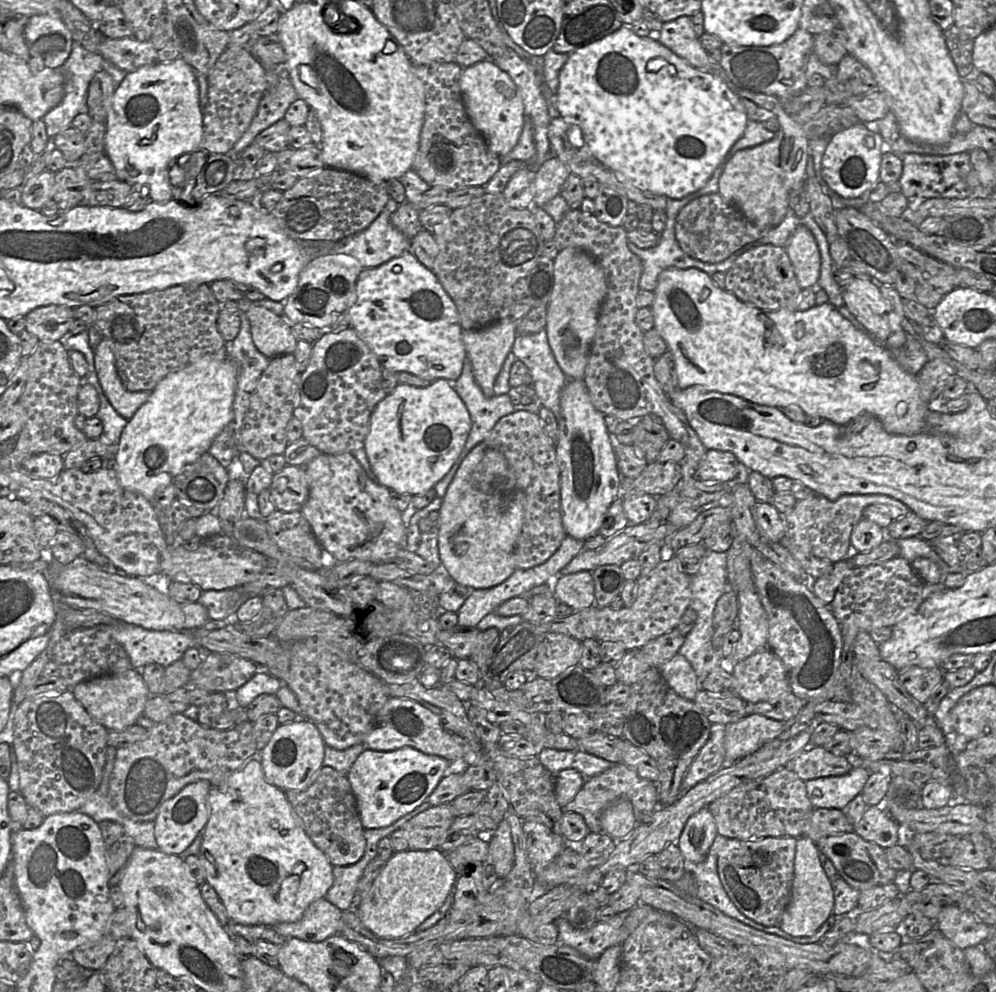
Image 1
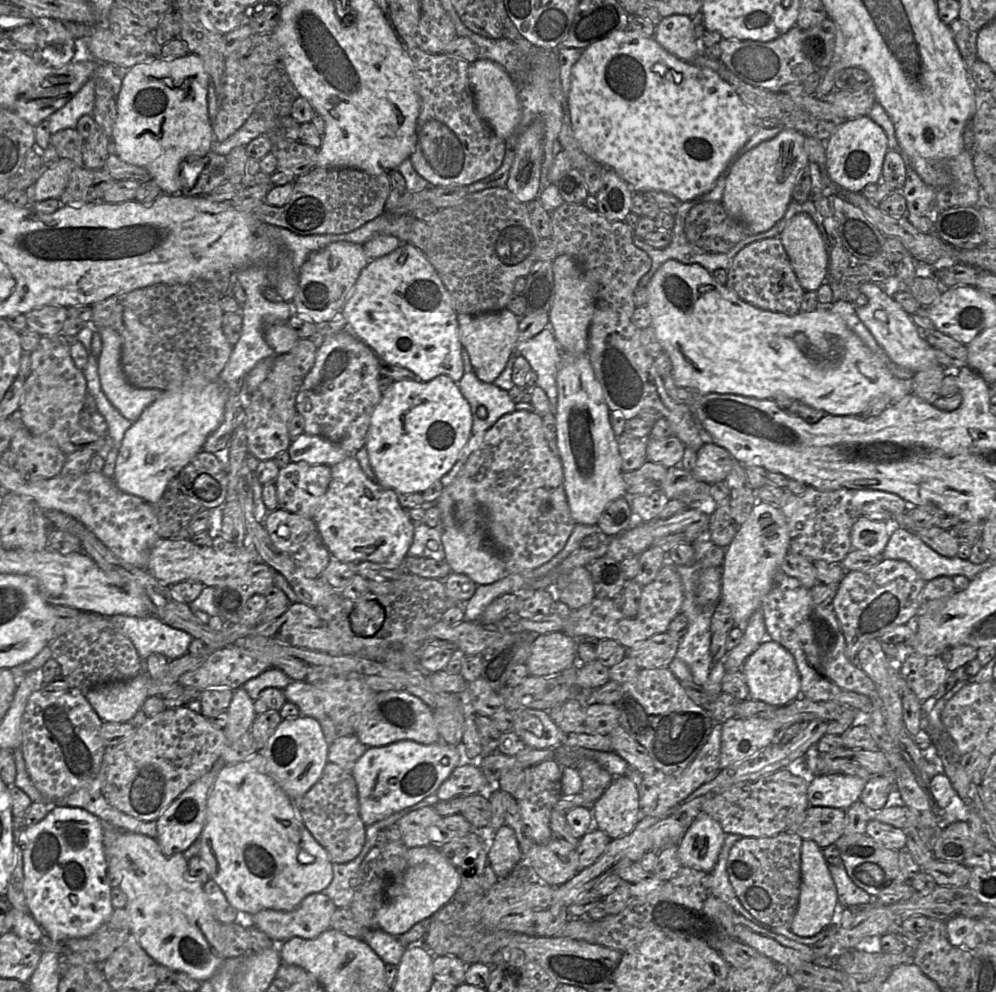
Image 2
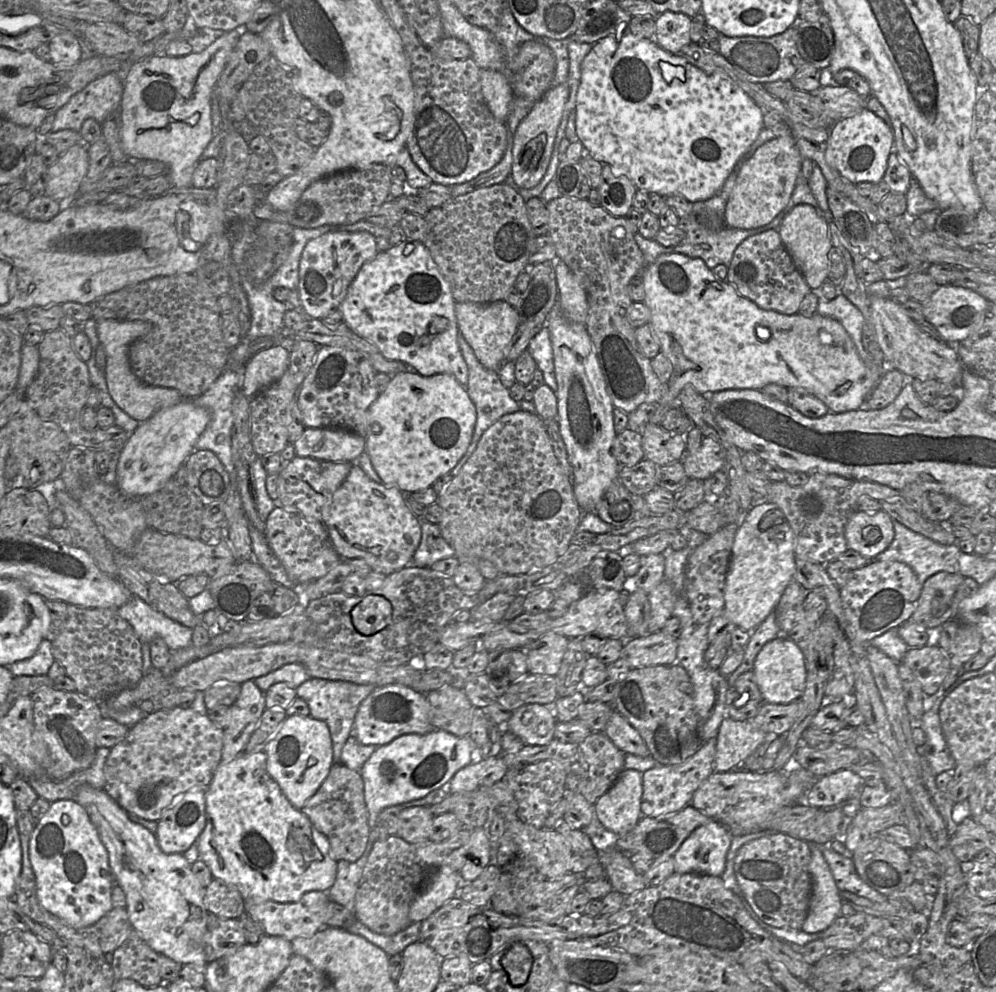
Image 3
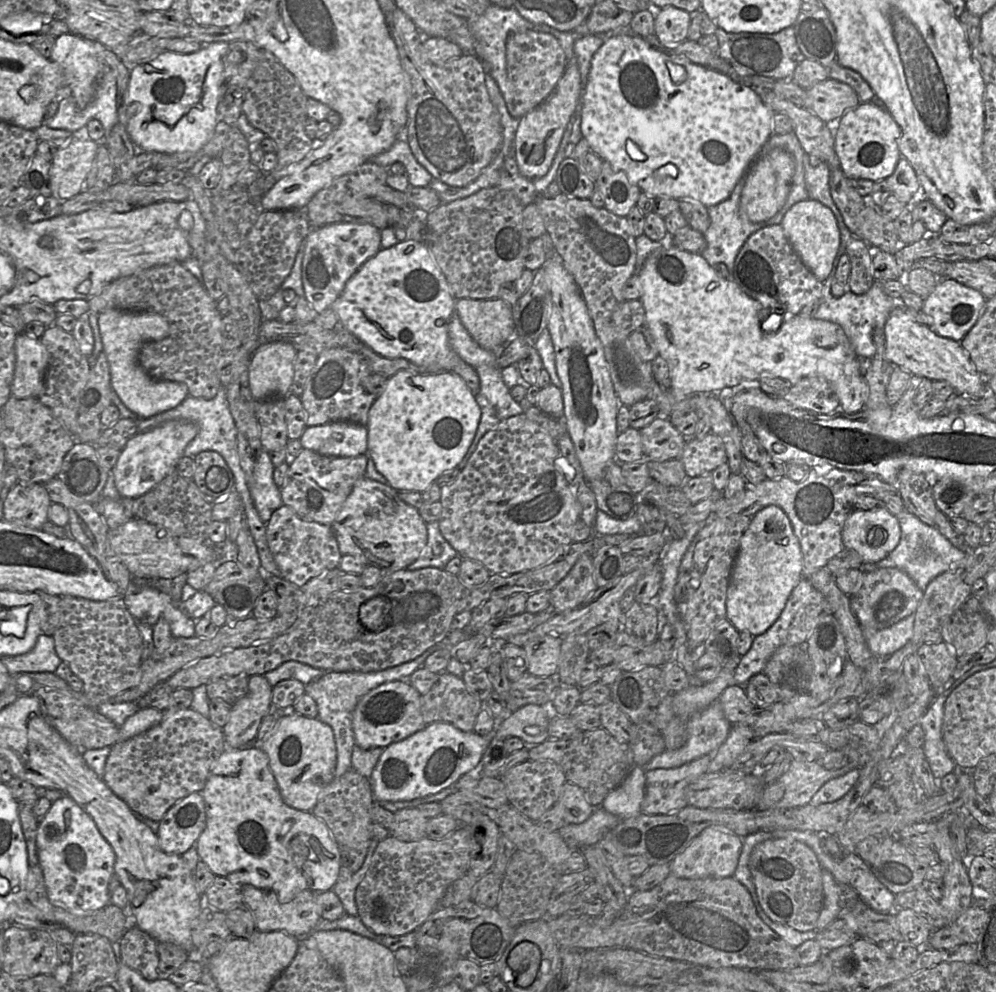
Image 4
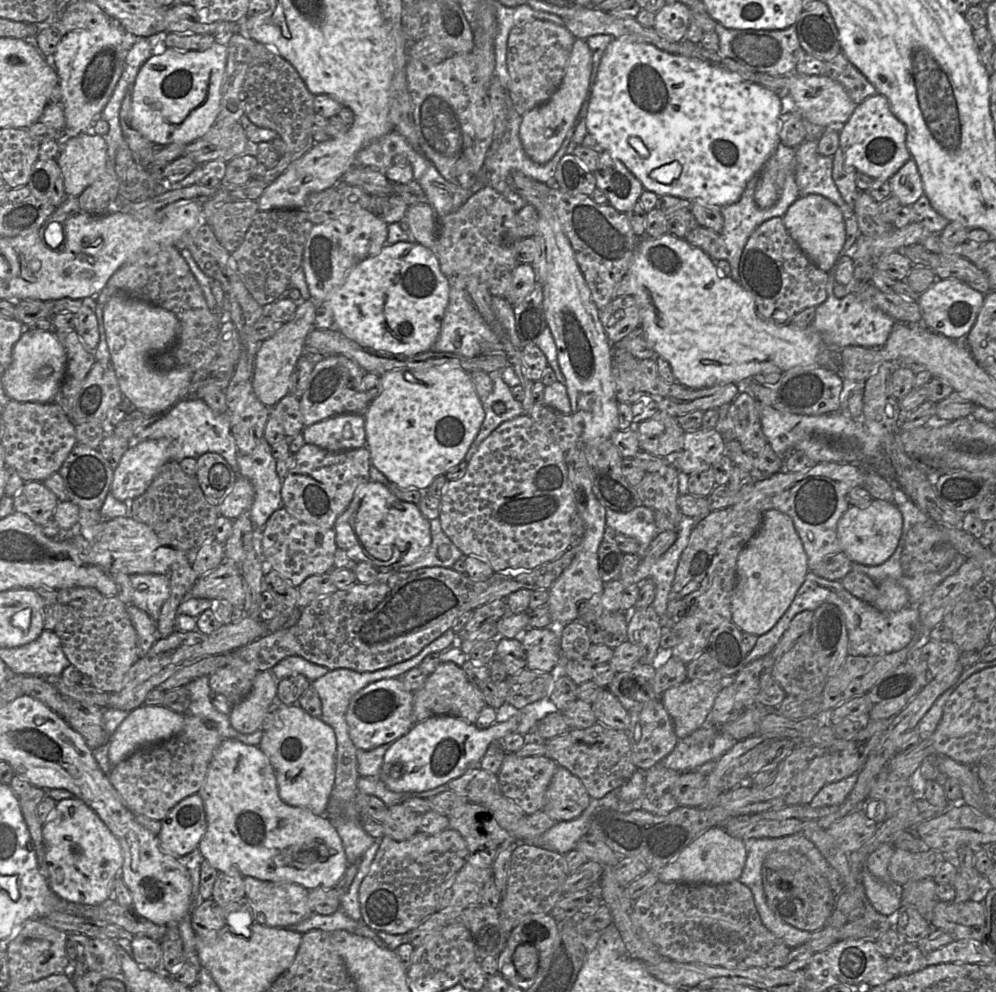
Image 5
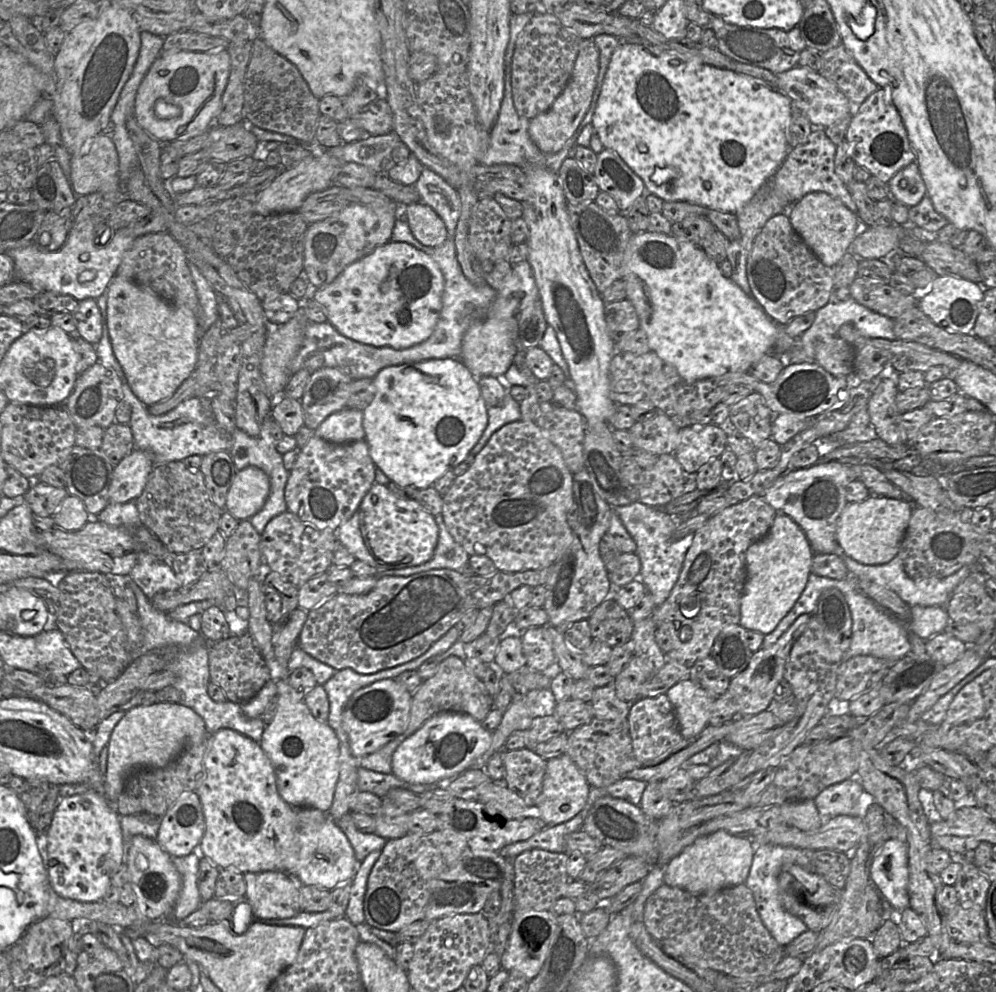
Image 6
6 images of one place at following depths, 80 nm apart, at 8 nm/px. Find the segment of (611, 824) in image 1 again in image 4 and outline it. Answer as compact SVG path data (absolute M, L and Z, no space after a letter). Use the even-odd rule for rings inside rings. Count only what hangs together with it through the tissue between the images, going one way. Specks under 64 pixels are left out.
M635 765L623 782L605 797L601 807L619 820L641 813L645 795L645 773L642 767Z

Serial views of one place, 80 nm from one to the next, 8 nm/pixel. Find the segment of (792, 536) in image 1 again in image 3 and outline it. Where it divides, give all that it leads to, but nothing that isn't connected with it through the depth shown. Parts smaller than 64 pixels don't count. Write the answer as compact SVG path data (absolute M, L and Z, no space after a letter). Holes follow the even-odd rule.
M813 474L801 486L790 486L786 481L772 482L767 496L756 497L753 505L768 502L777 505L785 515L795 537L796 559L825 565L848 549L844 531L851 515L856 512L857 500L868 495L879 501L900 495L889 486L844 478L834 474Z

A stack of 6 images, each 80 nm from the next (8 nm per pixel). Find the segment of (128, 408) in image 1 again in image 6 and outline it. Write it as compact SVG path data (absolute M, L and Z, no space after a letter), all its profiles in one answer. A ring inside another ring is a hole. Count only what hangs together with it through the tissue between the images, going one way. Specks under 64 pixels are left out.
M115 275L106 294L110 342L133 394L148 407L170 398L196 367L200 342L198 318L189 309L175 306L122 276Z

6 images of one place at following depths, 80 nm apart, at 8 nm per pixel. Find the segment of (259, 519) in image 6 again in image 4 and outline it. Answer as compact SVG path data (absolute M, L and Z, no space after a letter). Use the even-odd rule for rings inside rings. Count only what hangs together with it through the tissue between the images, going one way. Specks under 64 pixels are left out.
M262 450L249 482L249 491L260 519L267 523L273 512L283 505L281 489L273 480L275 467L269 452Z

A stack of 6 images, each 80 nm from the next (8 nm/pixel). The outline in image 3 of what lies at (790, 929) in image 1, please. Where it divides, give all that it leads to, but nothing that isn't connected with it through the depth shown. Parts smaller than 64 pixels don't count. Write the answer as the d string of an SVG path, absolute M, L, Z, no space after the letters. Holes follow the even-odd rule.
M815 844L811 846L809 872L812 877L812 895L808 915L801 928L806 933L826 930L840 916L842 901L831 870Z

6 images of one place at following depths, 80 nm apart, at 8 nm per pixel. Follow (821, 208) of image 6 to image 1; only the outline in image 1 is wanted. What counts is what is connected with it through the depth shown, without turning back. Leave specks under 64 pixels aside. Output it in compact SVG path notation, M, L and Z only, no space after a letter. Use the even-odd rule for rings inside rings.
M799 225L790 235L786 244L789 256L800 287L812 288L820 275L820 252L811 231Z

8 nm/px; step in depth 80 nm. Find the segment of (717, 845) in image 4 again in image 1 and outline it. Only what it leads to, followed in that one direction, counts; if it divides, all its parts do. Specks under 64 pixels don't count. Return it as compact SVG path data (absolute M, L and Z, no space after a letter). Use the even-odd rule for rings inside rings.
M708 807L692 815L676 843L688 864L703 862L717 836L717 828Z

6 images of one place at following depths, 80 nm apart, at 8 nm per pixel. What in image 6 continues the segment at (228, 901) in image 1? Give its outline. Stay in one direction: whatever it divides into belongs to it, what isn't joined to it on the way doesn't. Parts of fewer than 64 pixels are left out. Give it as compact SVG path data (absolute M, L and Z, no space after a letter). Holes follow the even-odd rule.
M222 728L213 734L209 734L203 760L203 777L195 792L201 801L205 818L205 832L199 846L204 857L208 858L214 866L217 866L218 869L236 870L243 874L248 872L257 873L265 871L280 871L287 873L290 877L295 877L302 885L316 886L327 890L332 890L341 883L353 879L358 872L361 862L356 859L349 840L333 819L327 813L318 809L294 808L286 803L278 793L276 775L271 761L262 750L259 743L235 730Z

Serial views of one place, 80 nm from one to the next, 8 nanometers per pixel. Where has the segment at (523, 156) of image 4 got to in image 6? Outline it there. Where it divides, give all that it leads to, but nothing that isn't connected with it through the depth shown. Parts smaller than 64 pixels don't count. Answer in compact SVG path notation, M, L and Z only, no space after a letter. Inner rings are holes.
M582 39L579 44L571 76L563 91L549 109L529 120L529 137L541 152L554 154L560 151L581 123L591 102L591 96L598 74L598 66L598 49L593 39Z

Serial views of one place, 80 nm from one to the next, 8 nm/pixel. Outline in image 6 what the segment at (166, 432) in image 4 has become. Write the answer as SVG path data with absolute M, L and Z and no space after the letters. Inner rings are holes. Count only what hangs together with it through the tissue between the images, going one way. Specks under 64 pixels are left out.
M134 449L113 470L109 501L118 504L135 501L144 491L154 466L149 452Z

